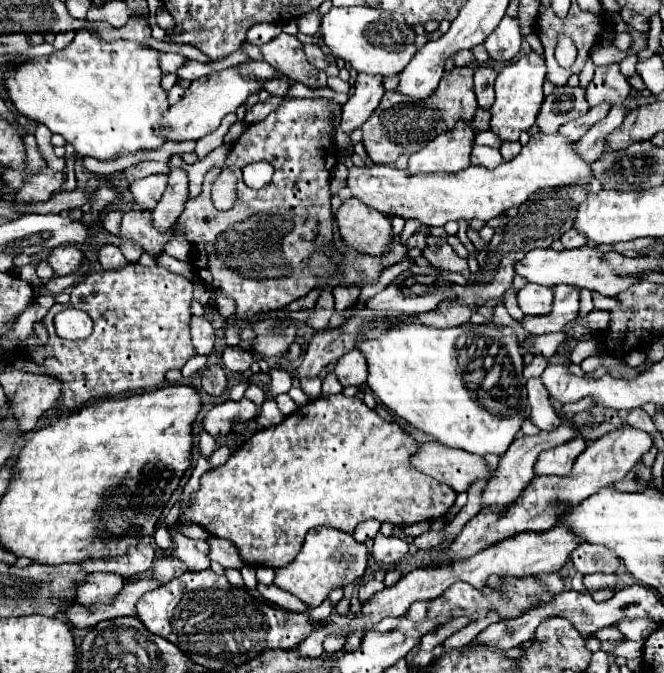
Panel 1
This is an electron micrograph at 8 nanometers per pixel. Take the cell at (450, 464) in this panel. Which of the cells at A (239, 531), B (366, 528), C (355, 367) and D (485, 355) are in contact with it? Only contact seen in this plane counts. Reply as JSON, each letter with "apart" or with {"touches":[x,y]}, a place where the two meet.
{"A":{"touches":[428,476]},"B":"apart","C":"apart","D":{"touches":[460,448]}}

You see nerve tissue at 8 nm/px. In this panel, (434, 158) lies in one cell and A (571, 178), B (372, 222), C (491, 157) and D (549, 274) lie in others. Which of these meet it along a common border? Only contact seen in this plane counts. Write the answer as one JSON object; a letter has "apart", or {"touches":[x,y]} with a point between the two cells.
{"A":{"touches":[436,172]},"B":"apart","C":{"touches":[470,154]},"D":"apart"}

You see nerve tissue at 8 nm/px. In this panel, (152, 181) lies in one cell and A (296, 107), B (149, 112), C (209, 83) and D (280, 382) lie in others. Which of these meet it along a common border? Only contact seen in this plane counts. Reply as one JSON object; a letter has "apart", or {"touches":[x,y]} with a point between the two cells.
{"A":{"touches":[143,209]},"B":"apart","C":"apart","D":"apart"}

